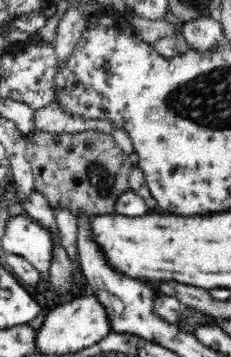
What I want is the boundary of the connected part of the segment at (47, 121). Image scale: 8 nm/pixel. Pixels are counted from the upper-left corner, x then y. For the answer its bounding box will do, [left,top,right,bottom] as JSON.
[32,100,114,134]

